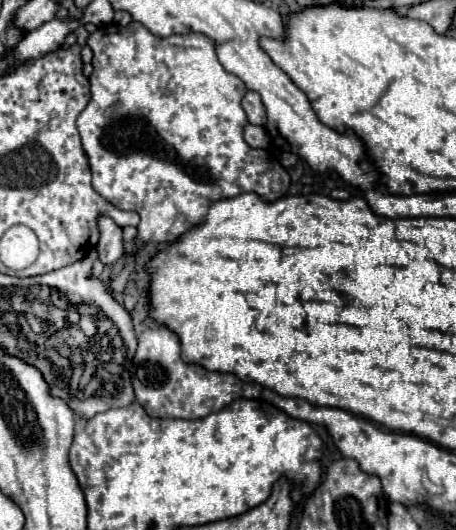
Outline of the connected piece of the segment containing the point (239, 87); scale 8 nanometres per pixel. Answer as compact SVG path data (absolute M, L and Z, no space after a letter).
M131 21L121 29L117 23L97 29L89 35L87 45L93 49L95 69L89 77L91 101L79 115L77 129L89 157L93 189L111 205L141 215L137 241L175 243L203 221L201 217L215 201L245 191L257 193L263 201L275 201L287 193L287 171L275 159L269 159L267 151L251 149L245 143L243 129L249 121L241 109L241 99L247 87L223 69L209 37L187 33L161 39L141 23Z

